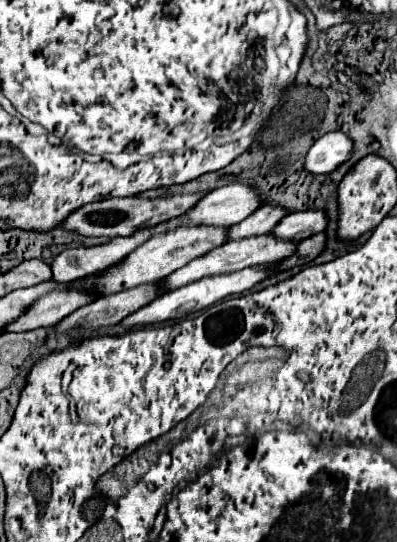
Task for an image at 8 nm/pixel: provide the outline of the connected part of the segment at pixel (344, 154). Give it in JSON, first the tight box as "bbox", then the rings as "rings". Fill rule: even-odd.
{"bbox":[305,132,353,174],"rings":[[[343,132],[323,134],[307,152],[305,168],[311,174],[331,174],[353,156],[353,140]]]}

